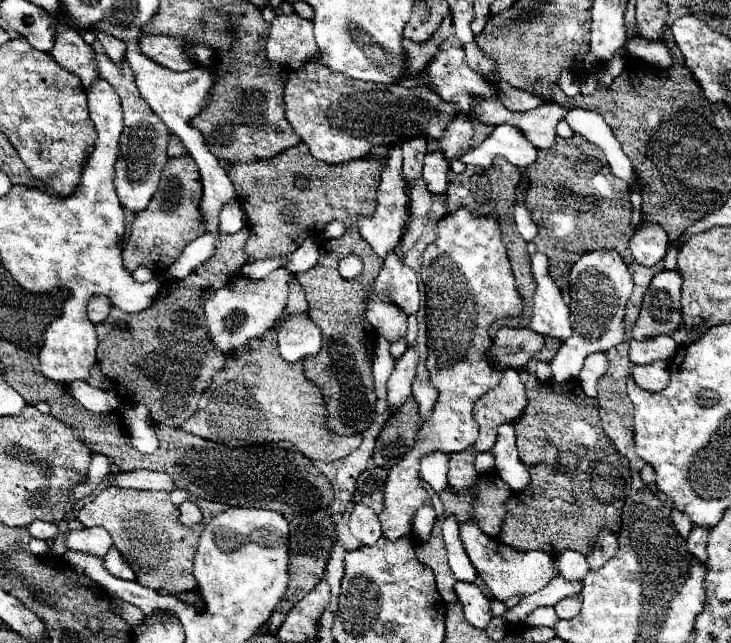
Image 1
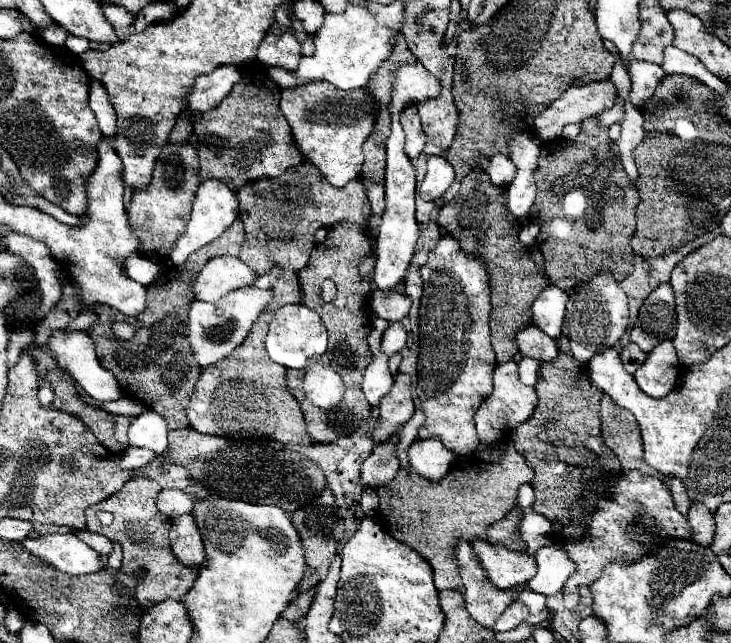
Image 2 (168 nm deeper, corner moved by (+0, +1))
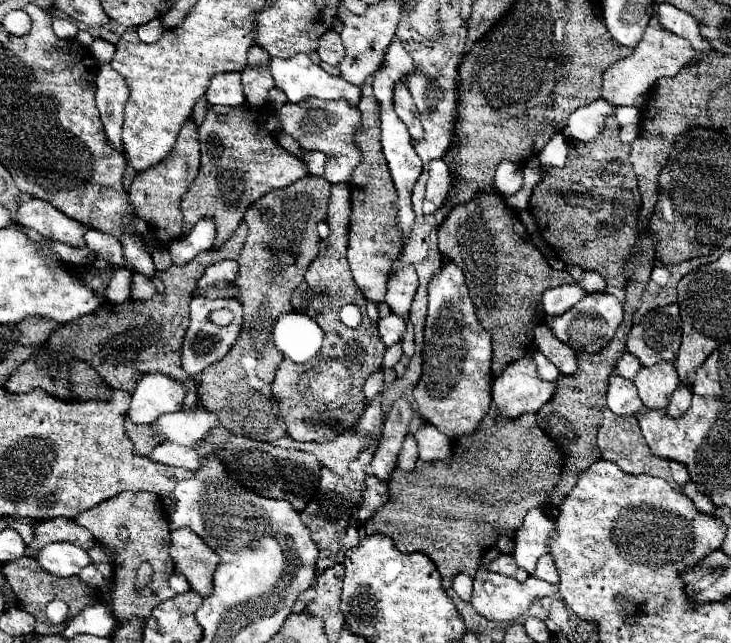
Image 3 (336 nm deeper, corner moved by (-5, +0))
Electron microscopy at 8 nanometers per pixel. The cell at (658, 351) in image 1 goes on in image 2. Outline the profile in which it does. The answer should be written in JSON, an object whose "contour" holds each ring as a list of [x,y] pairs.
{"contour":[[[632,342],[626,344],[626,346],[622,348],[622,352],[620,352],[620,358],[622,358],[622,362],[624,362],[624,368],[626,368],[626,372],[630,372],[630,374],[634,374],[634,370],[646,360],[646,356],[648,356],[648,354],[644,354],[642,350],[638,350],[638,346],[634,346]]]}

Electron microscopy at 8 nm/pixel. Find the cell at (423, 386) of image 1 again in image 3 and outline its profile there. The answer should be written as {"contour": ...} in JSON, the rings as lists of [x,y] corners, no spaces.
{"contour":[[[413,435],[405,437],[405,443],[403,443],[403,449],[399,453],[399,461],[397,465],[403,469],[403,471],[413,471],[415,469],[415,461],[417,461],[417,441]]]}

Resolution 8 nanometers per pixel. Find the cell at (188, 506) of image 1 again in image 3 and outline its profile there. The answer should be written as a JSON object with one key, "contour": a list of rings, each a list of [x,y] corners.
{"contour":[[[189,527],[175,529],[171,533],[171,557],[177,571],[181,571],[191,587],[207,597],[213,589],[213,573],[219,563],[219,555],[203,543],[203,539],[189,531]]]}

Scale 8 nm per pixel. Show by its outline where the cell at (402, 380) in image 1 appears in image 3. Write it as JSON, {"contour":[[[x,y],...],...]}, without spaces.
{"contour":[[[403,397],[397,399],[387,413],[387,419],[383,423],[383,433],[381,433],[377,451],[371,461],[371,473],[375,473],[375,477],[379,477],[383,481],[387,481],[391,477],[391,471],[395,469],[403,439],[409,431],[411,419],[413,419],[413,409],[411,409],[409,401]]]}

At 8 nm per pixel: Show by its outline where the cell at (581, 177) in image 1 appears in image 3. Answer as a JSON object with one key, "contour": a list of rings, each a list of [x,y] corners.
{"contour":[[[613,115],[597,139],[569,141],[565,167],[549,167],[529,201],[531,215],[561,261],[597,271],[613,287],[627,285],[625,263],[639,241],[639,209],[641,193],[629,163],[629,145],[619,139],[619,125]]]}

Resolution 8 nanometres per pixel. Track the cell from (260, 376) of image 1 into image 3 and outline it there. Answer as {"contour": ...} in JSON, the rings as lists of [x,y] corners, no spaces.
{"contour":[[[307,175],[291,187],[269,191],[245,211],[249,233],[239,257],[239,281],[245,313],[243,335],[239,343],[223,357],[201,373],[199,401],[201,407],[215,413],[219,423],[235,435],[255,441],[275,441],[287,435],[287,425],[279,413],[279,405],[271,395],[275,371],[283,355],[271,343],[271,327],[283,311],[293,311],[291,293],[303,281],[303,273],[311,265],[319,249],[317,223],[327,221],[327,207],[331,199],[331,183],[321,175]]]}

